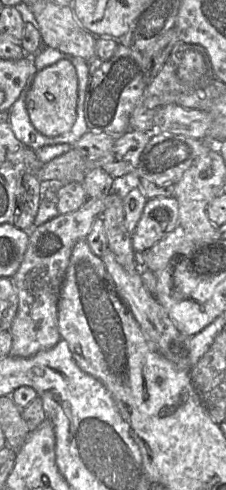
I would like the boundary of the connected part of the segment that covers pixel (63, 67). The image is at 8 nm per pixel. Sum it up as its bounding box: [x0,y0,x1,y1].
[26,59,78,137]

